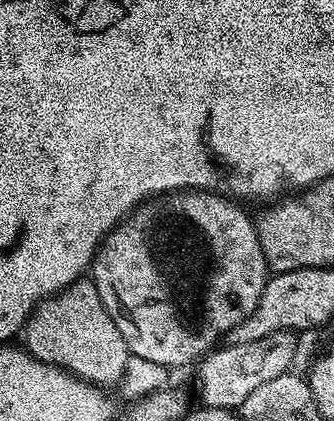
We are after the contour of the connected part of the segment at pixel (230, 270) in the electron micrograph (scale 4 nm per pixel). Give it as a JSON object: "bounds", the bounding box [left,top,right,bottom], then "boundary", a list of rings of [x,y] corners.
{"bounds":[91,188,267,368],"boundary":[[[180,188],[159,193],[133,206],[101,239],[101,244],[98,246],[91,263],[91,281],[95,284],[95,288],[103,300],[103,308],[107,308],[111,320],[115,320],[115,328],[119,328],[119,332],[124,336],[132,357],[142,358],[151,364],[166,368],[185,366],[188,362],[193,361],[196,363],[214,345],[215,338],[220,339],[255,308],[267,281],[263,246],[259,241],[258,231],[257,234],[253,231],[248,216],[237,207],[240,205],[228,197],[225,197],[226,199],[220,197],[225,196],[204,188]]]}

